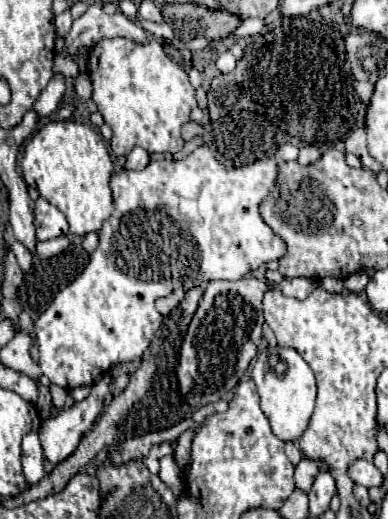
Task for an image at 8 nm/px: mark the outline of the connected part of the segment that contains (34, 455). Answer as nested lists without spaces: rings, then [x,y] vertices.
[[[28,432],[22,438],[22,468],[28,486],[36,486],[44,478],[44,452],[36,432]]]

